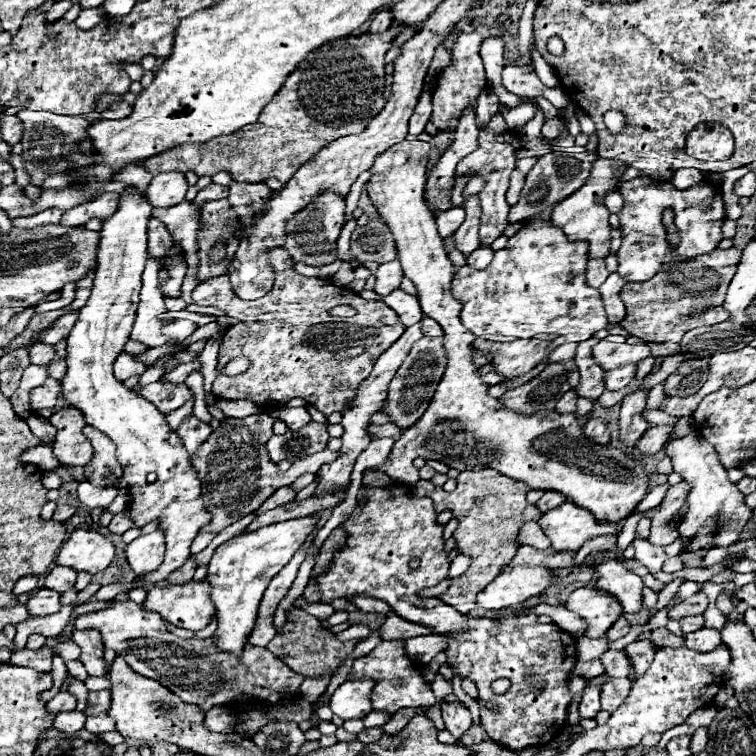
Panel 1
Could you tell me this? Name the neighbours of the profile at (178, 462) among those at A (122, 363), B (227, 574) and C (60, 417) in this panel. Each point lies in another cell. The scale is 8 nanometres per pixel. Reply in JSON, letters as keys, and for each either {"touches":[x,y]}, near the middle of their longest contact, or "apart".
{"A":{"touches":[112,368]},"B":"apart","C":{"touches":[80,412]}}

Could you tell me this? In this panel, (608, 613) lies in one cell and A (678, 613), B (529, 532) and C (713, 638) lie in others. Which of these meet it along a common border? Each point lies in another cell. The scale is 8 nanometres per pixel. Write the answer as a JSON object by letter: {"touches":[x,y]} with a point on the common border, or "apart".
{"A":"apart","B":"apart","C":"apart"}

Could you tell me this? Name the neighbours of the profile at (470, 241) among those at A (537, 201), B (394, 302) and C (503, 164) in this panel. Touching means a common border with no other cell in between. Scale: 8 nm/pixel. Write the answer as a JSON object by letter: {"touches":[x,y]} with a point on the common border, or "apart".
{"A":"apart","B":"apart","C":{"touches":[479,220]}}

